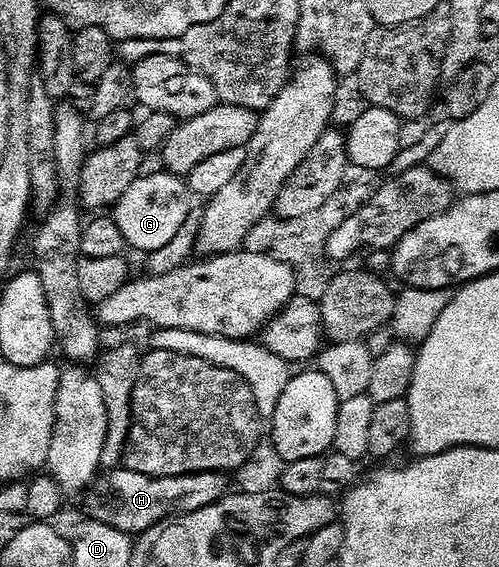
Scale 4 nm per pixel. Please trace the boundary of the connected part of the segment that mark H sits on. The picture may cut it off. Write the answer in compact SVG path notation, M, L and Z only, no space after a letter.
M120 469L103 477L96 478L85 491L86 518L123 531L128 537L138 537L164 519L197 513L197 509L205 509L229 494L228 476L222 471L195 471L192 475L146 475Z

